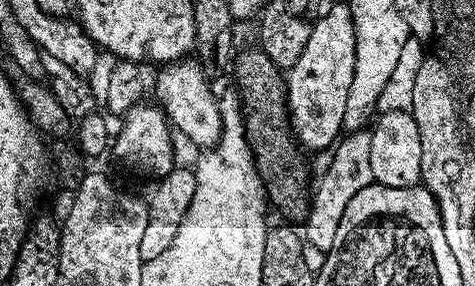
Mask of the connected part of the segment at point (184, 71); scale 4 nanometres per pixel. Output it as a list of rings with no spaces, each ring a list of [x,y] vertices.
[[[182,59],[176,63],[165,63],[157,73],[157,97],[163,106],[172,128],[182,133],[189,141],[201,147],[209,147],[221,135],[221,107],[218,98],[209,90],[210,82],[201,71],[196,60]]]

